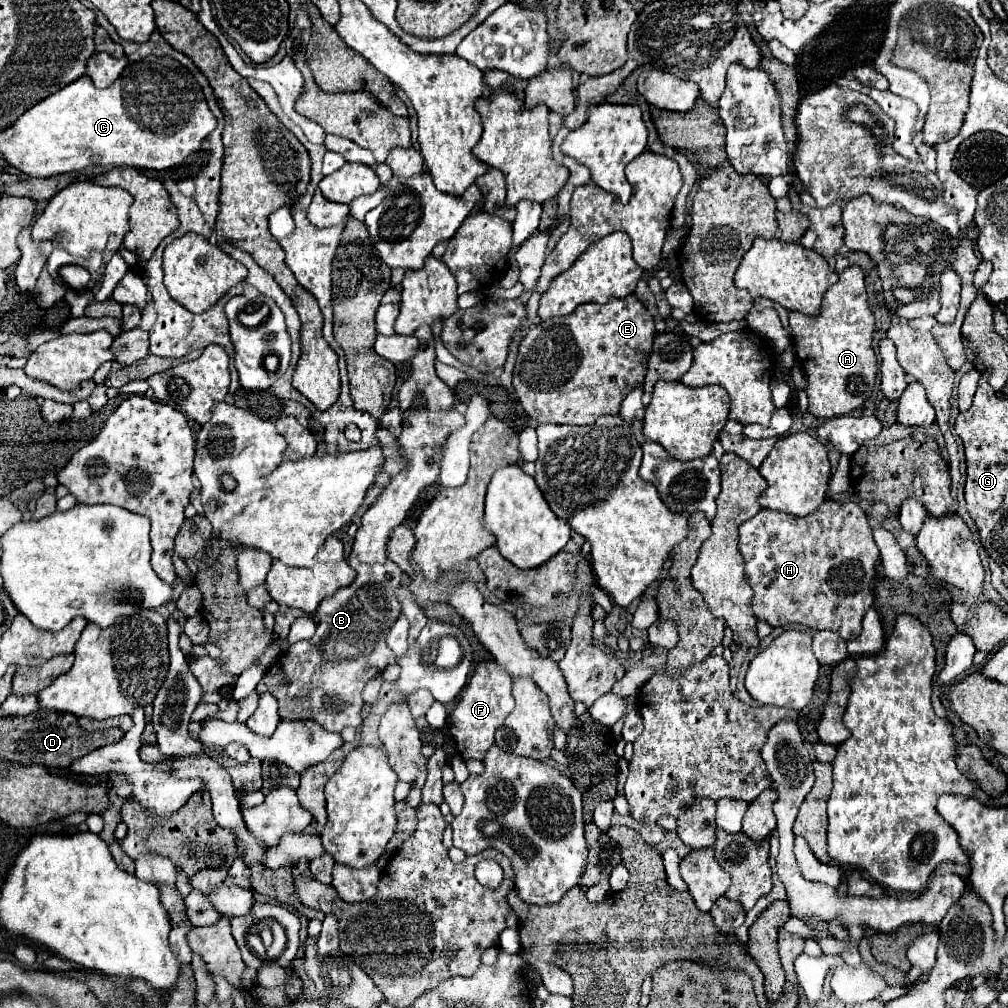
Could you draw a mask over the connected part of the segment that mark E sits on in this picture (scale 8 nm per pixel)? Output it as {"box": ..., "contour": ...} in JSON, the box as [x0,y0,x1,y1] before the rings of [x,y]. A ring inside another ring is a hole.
{"box":[512,295,654,425],"contour":[[[636,295],[604,305],[584,303],[568,317],[530,327],[520,341],[512,377],[522,409],[538,423],[560,425],[592,425],[602,415],[618,415],[624,397],[644,381],[644,355],[652,349],[654,331],[654,319]],[[572,361],[578,363],[574,375]]]}

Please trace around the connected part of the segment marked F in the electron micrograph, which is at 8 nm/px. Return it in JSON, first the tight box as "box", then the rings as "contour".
{"box":[448,661,514,761],"contour":[[[494,661],[478,663],[466,689],[462,689],[456,709],[448,717],[448,729],[456,741],[458,753],[464,761],[484,759],[486,751],[494,745],[494,731],[504,723],[504,719],[514,709],[512,697],[512,677]]]}

